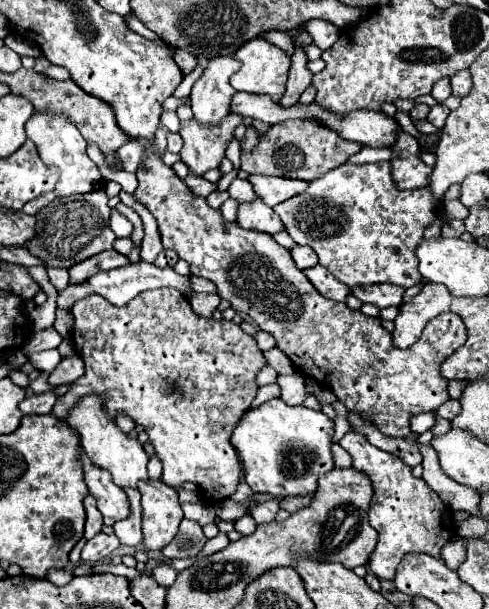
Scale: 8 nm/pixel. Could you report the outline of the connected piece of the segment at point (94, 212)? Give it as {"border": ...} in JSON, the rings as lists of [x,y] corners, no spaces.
{"border":[[[96,188],[86,194],[72,194],[68,198],[56,198],[46,208],[36,214],[34,238],[30,238],[24,248],[40,258],[46,268],[72,268],[74,264],[96,256],[112,248],[114,232],[110,228],[112,208],[108,206],[106,188]]]}

